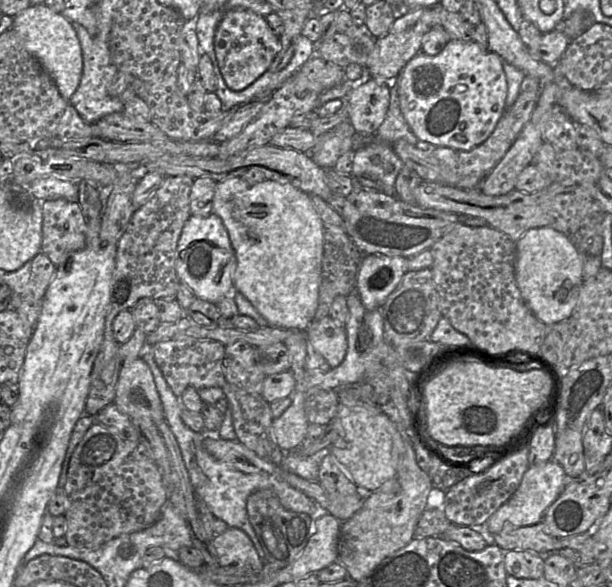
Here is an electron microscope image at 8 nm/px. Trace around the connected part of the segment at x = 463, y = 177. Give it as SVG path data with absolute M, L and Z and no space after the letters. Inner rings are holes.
M509 109L505 111L499 120L495 130L482 144L469 151L456 150L450 147L435 147L431 150L432 154L453 172L458 174L457 185L449 185L461 189L477 188L484 178L493 168L503 159L509 151L519 134L513 131L513 117L509 114Z

